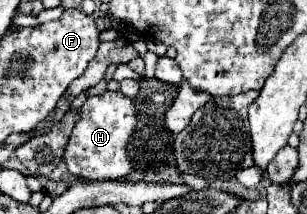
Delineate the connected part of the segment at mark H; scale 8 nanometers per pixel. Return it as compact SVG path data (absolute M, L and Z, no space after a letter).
M106 91L98 97L88 97L80 109L80 117L70 133L70 141L64 147L64 163L74 177L88 181L102 179L120 179L130 175L134 167L134 159L128 155L128 141L138 129L138 111L134 101L128 99L122 91Z

